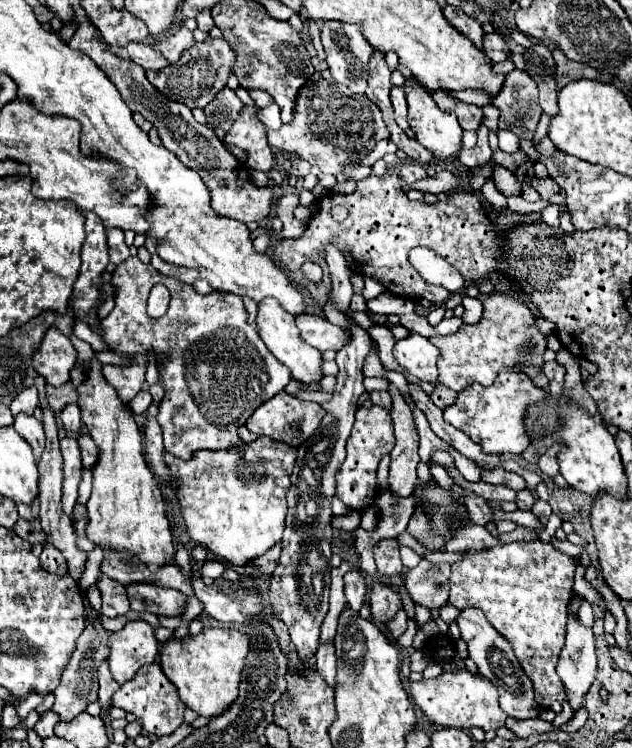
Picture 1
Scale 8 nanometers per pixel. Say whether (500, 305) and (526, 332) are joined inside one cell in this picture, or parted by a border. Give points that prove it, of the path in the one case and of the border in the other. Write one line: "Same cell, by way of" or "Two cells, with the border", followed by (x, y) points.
Same cell, by way of (517, 315)

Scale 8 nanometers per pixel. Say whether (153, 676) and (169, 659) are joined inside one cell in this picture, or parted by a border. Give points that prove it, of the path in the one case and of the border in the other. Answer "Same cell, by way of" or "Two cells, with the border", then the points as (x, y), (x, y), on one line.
Two cells, with the border (157, 660), (165, 676), (176, 686), (179, 698), (181, 698), (186, 707)

